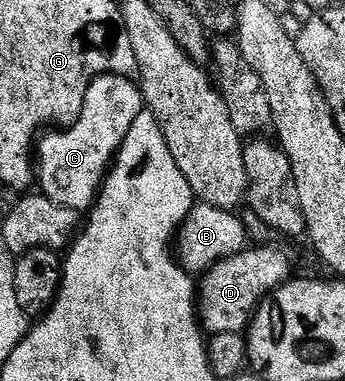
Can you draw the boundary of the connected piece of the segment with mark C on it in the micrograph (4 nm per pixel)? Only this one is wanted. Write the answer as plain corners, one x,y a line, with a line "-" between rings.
111,73
94,78
73,125
65,131
47,132
37,142
36,177
40,185
42,181
41,196
69,209
89,210
98,200
98,191
114,158
118,156
122,140
128,135
136,115
143,111
141,88
131,78

